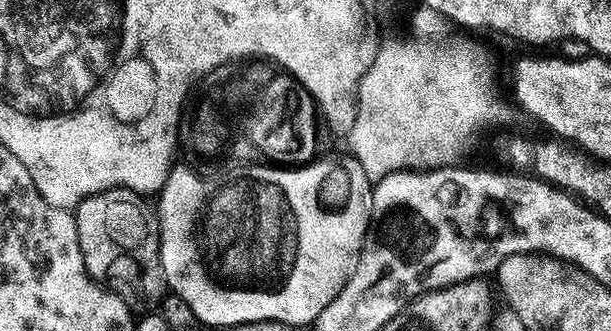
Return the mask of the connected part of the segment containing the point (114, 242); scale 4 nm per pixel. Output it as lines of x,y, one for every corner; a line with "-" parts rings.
126,188
103,190
86,198
76,206
73,213
77,224
77,240
85,260
85,268
97,282
102,282
108,290
120,294
124,302
155,302
168,293
167,281
163,279
163,269
159,263
159,223
154,209
147,207
148,199
134,194

